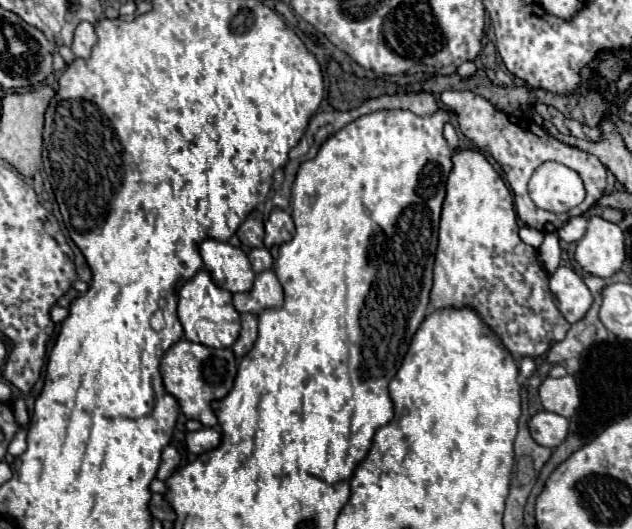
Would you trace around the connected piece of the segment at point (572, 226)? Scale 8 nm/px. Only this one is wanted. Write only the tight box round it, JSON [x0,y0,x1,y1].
[559,216,587,242]

